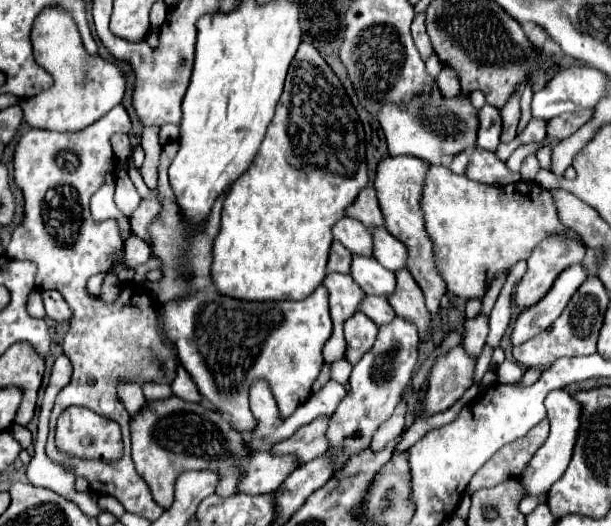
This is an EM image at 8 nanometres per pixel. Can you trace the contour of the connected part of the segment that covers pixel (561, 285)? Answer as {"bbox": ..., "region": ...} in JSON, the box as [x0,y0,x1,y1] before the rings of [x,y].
{"bbox":[510,265,586,347],"region":[[[572,265],[572,269],[566,269],[566,273],[560,275],[556,279],[556,285],[552,285],[552,289],[548,291],[548,297],[540,301],[540,305],[534,305],[532,309],[526,309],[524,313],[518,315],[510,335],[512,347],[522,345],[532,337],[540,335],[542,331],[546,331],[560,317],[570,297],[578,291],[584,279],[586,279],[586,273],[582,265]]]}

